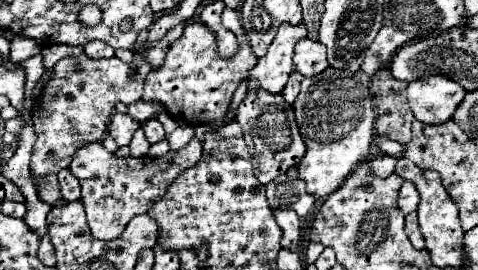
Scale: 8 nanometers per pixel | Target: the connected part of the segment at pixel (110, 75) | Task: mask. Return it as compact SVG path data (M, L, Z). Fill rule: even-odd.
M81 54L81 58L63 58L55 64L53 76L31 108L35 144L29 166L31 176L45 176L45 184L37 184L37 194L43 202L53 206L57 200L61 200L57 184L59 170L71 164L73 154L81 146L103 138L117 102L133 104L141 100L143 82L149 70L151 68L141 54L135 54L135 60L131 64L125 64L115 56L107 60L93 60L87 54Z

